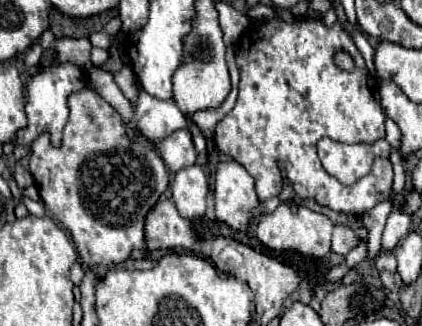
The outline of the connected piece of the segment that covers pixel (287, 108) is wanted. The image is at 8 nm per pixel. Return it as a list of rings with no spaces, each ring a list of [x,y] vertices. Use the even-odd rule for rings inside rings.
[[[298,18],[294,24],[288,24],[282,20],[268,20],[262,26],[252,26],[238,38],[236,64],[240,66],[240,74],[242,74],[238,98],[232,112],[218,122],[214,130],[214,142],[222,154],[234,158],[250,172],[250,176],[256,180],[256,192],[262,202],[272,196],[278,196],[282,190],[282,174],[278,170],[276,160],[282,160],[288,180],[294,184],[294,192],[298,198],[314,198],[318,204],[330,206],[332,210],[338,210],[338,212],[364,214],[372,210],[378,202],[390,196],[392,162],[388,158],[376,158],[368,176],[346,186],[336,178],[332,178],[324,170],[320,158],[316,156],[316,144],[324,136],[330,136],[332,140],[344,142],[344,144],[356,144],[356,142],[374,144],[376,140],[386,136],[378,84],[374,78],[370,84],[370,72],[364,64],[364,58],[354,46],[352,38],[342,30],[340,22],[328,28],[318,18],[316,20]],[[338,48],[352,54],[356,62],[354,72],[344,72],[334,66],[334,52]]]

